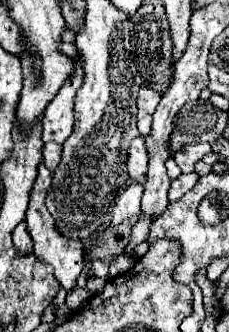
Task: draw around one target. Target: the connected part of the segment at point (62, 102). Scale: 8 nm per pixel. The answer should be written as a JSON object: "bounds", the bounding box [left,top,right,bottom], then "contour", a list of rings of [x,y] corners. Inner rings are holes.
{"bounds":[42,66,82,144],"contour":[[[76,66],[76,74],[60,88],[58,96],[46,106],[46,116],[42,118],[42,140],[64,144],[72,134],[74,124],[74,98],[76,90],[82,86],[82,68]]]}

